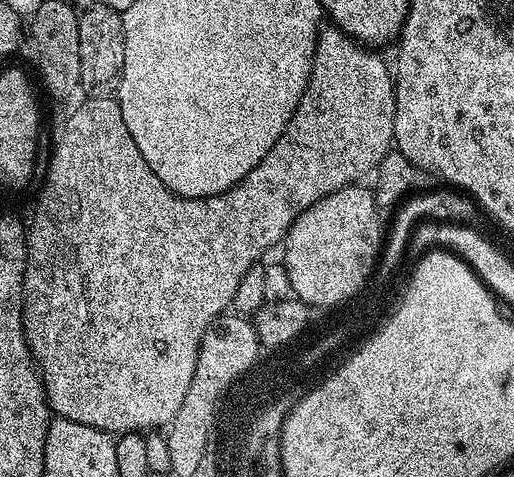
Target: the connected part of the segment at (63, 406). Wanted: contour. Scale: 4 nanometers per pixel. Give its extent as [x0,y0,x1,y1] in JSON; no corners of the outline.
[24,25,396,437]

